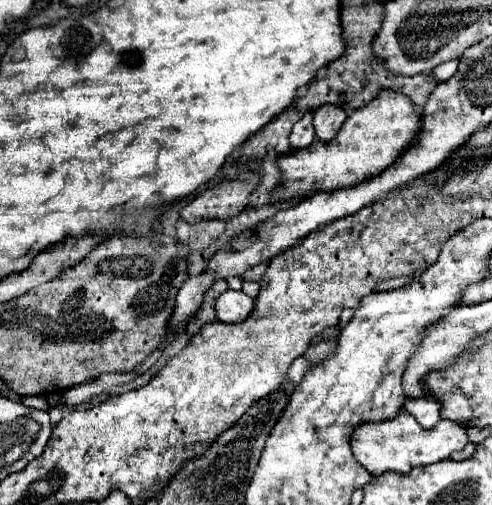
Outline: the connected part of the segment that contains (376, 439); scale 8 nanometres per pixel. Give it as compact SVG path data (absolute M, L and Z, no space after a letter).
M404 408L394 416L394 420L384 422L370 422L354 428L354 434L350 436L350 446L356 456L356 460L370 470L374 476L380 476L386 470L396 472L410 472L414 466L438 462L442 458L448 458L454 450L462 450L468 444L466 428L460 424L454 424L452 420L440 420L434 428L424 430L412 414L408 414Z

